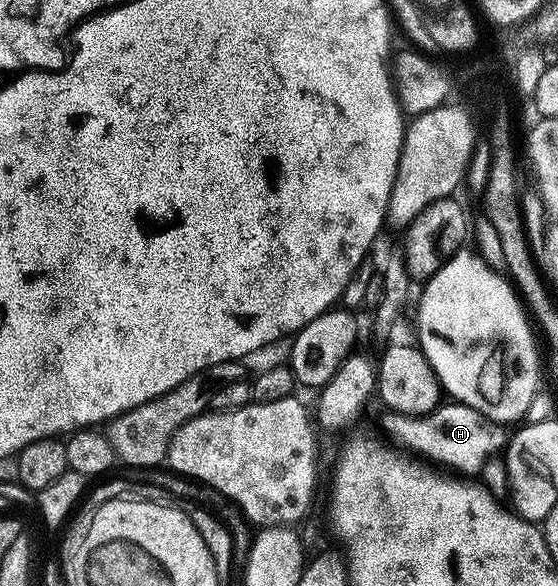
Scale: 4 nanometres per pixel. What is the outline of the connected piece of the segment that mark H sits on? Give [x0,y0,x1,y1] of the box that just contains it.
[383,404,509,475]

